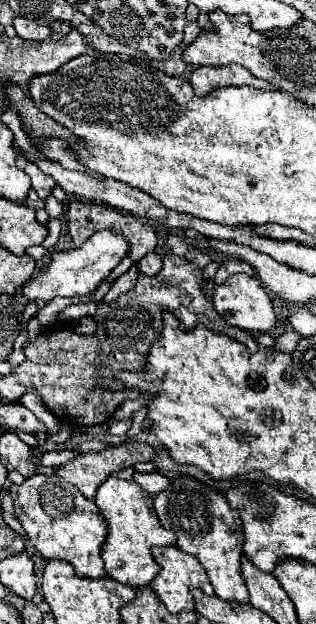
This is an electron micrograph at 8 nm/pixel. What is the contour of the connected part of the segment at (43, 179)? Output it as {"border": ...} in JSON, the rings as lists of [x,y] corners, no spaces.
{"border":[[[18,158],[18,160],[16,160],[16,166],[18,166],[20,170],[24,170],[24,172],[32,178],[32,188],[38,192],[38,196],[40,196],[42,200],[52,194],[52,190],[54,190],[54,186],[56,186],[56,182],[54,182],[52,176],[40,172],[38,166],[32,166],[32,162],[28,162],[28,160],[24,160],[24,158]]]}

